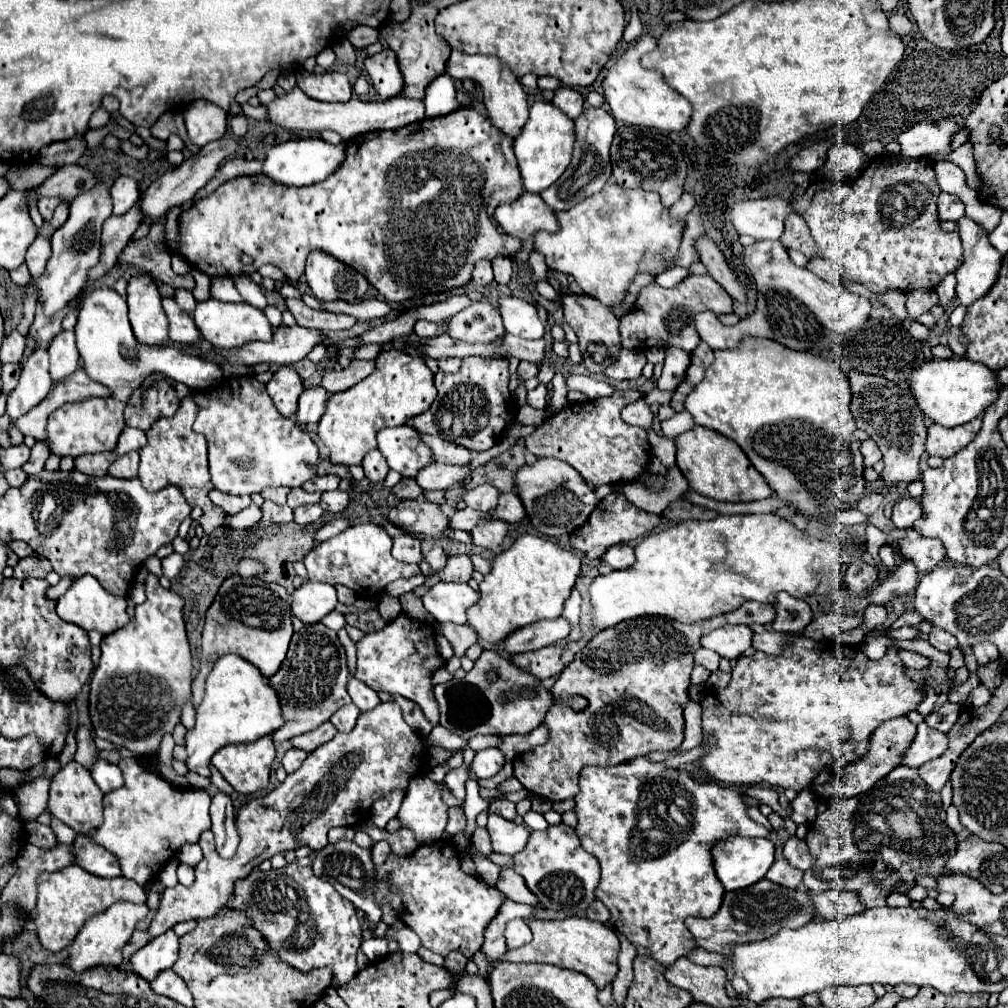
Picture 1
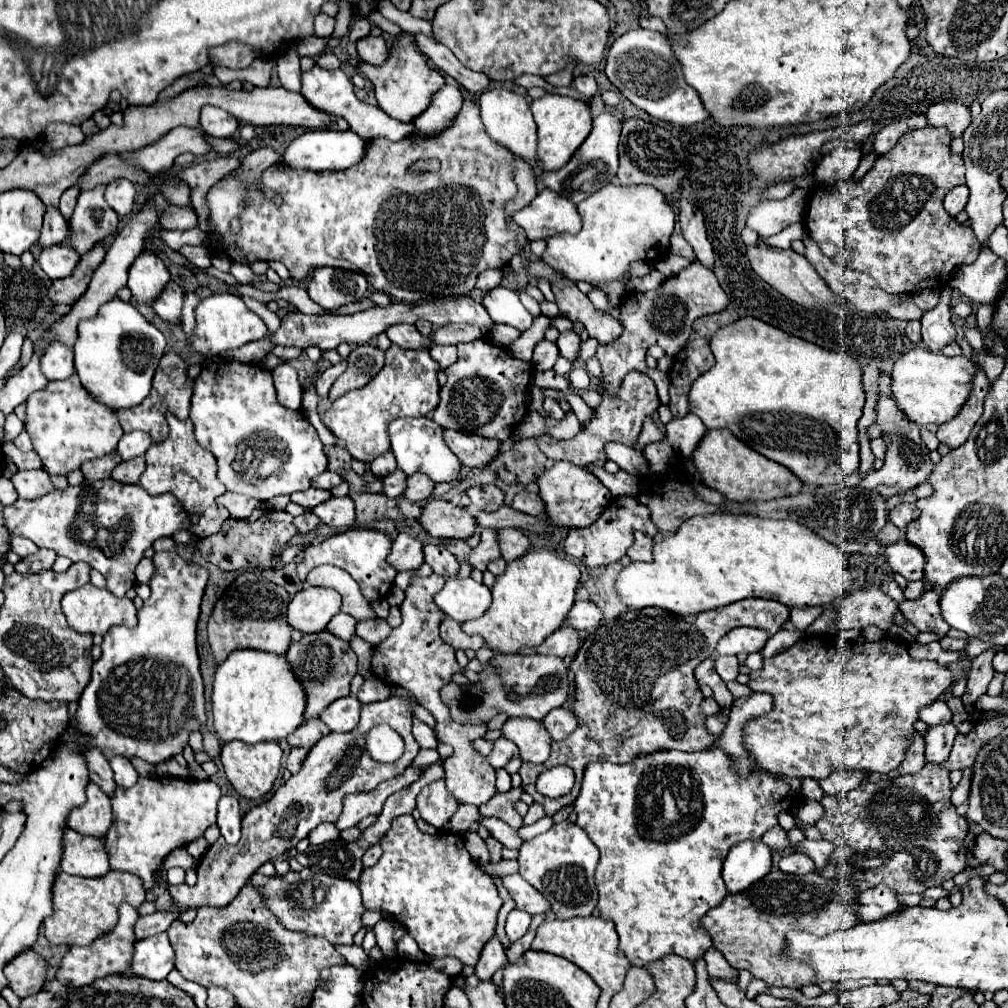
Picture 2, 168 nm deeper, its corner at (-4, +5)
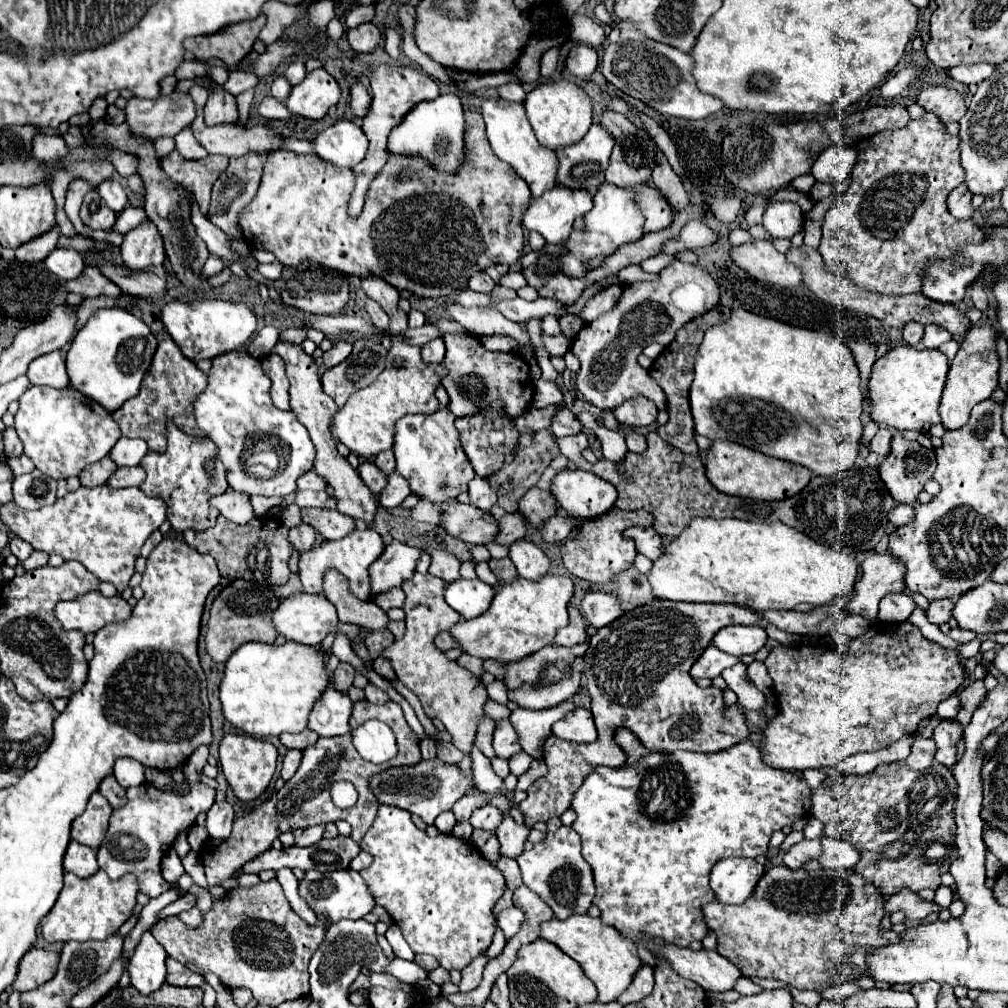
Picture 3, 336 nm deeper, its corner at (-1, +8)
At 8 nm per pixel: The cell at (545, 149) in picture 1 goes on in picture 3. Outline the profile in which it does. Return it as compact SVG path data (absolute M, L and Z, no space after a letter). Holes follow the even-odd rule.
M548 81L534 87L532 91L528 91L524 107L538 141L550 149L578 143L592 125L592 99L588 97L588 93L584 93L582 87L570 81Z

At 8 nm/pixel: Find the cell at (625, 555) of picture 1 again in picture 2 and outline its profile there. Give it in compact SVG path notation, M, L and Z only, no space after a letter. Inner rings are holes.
M635 532L635 542L633 546L627 550L627 556L631 560L641 560L641 562L651 562L653 556L651 556L651 544L653 540L649 536L645 536L643 532Z

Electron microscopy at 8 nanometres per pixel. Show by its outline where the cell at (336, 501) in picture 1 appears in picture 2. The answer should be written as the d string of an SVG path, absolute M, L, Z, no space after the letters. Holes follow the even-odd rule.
M333 496L313 510L327 526L343 528L355 522L355 504L349 496Z

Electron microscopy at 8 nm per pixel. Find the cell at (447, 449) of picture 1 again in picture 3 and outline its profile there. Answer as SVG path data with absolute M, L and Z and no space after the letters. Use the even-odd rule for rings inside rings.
M492 401L488 405L488 409L476 413L476 415L458 417L456 419L456 429L460 431L460 439L462 439L462 445L464 445L464 453L468 455L474 471L480 477L484 477L484 479L502 469L506 455L512 455L516 451L518 437L520 437L514 419L504 415L504 403L502 401Z

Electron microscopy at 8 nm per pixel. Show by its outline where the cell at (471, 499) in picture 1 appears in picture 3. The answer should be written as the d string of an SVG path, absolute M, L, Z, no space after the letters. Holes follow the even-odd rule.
M474 477L470 481L470 501L474 507L482 511L490 511L492 505L496 505L496 489L482 477Z

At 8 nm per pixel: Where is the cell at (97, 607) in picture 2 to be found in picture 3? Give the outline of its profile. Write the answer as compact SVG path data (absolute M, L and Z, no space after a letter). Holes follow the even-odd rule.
M100 591L78 597L76 601L62 601L56 605L56 617L66 631L78 629L82 633L96 633L108 623L126 621L130 605L120 597L104 597Z

